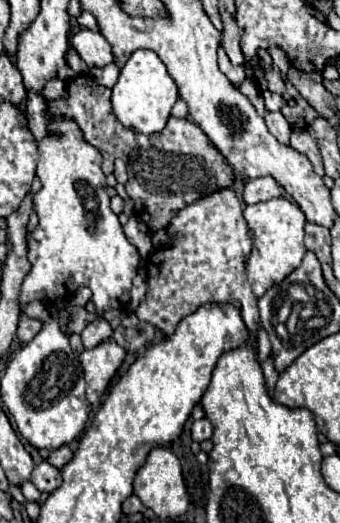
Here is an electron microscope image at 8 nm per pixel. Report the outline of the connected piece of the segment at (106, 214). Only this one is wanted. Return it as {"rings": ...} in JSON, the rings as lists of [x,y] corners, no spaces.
{"rings":[[[47,110],[45,122],[47,134],[43,136],[43,140],[37,142],[39,146],[37,176],[43,182],[43,188],[35,194],[35,212],[39,216],[39,226],[29,236],[31,274],[23,282],[21,306],[25,308],[31,300],[53,300],[55,280],[57,286],[61,286],[61,276],[71,274],[73,286],[87,284],[91,288],[97,312],[105,312],[111,308],[127,308],[131,280],[135,278],[139,266],[139,252],[131,242],[127,242],[119,218],[109,208],[109,194],[105,192],[105,174],[101,172],[101,152],[89,142],[85,142],[83,132],[75,120],[59,118]]]}

